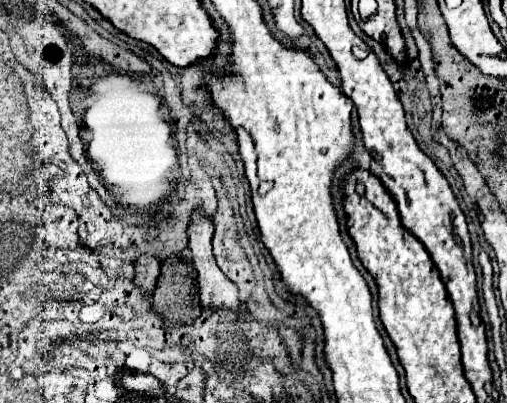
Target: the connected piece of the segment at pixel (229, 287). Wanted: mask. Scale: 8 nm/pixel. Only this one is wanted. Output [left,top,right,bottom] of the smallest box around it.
[187,209,239,309]

